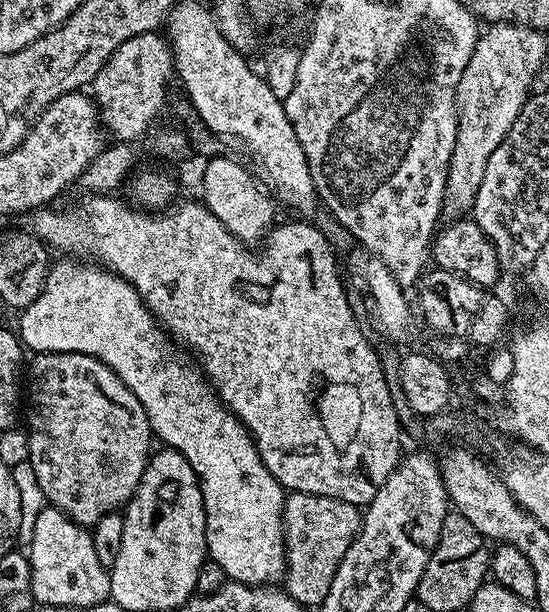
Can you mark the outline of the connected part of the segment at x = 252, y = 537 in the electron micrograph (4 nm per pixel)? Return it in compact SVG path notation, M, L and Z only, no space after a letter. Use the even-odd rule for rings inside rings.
M63 258L60 264L52 263L50 265L42 294L37 298L37 302L33 302L28 308L22 309L21 316L23 318L19 322L19 328L17 327L17 335L30 351L32 348L32 353L76 352L77 354L85 354L86 356L97 358L105 366L109 366L113 370L113 374L117 374L117 378L121 378L121 382L125 382L125 386L129 386L129 390L133 390L133 394L137 394L137 398L149 418L149 426L152 433L158 439L160 436L163 439L162 443L166 447L175 449L176 452L181 453L191 463L203 491L203 505L205 506L205 518L207 519L207 555L210 559L217 562L217 566L221 566L221 570L225 570L228 581L236 584L254 584L256 586L278 585L284 579L285 561L287 558L287 552L283 549L283 504L285 501L285 489L265 466L265 462L255 445L255 439L251 437L247 428L231 411L221 403L206 375L198 367L195 367L196 369L190 368L185 361L179 360L178 354L171 349L173 344L169 339L168 333L165 331L163 325L156 320L155 313L151 312L147 308L147 305L139 299L134 286L129 281L116 276L114 272L106 270L101 266L96 266L94 263L76 262L71 258Z

